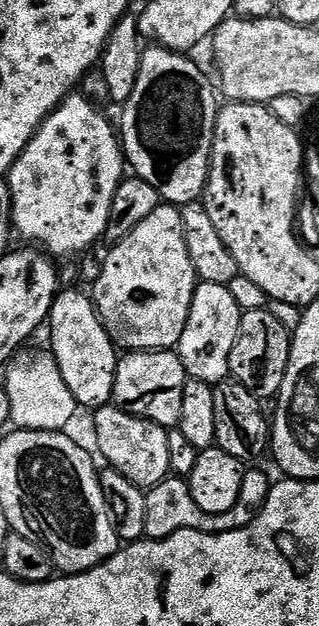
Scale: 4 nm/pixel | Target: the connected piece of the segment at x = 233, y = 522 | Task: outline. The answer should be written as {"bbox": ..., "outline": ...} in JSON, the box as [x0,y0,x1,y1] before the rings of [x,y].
{"bbox":[145,467,272,541],"outline":[[[251,467],[244,472],[241,483],[241,495],[237,495],[237,503],[229,507],[224,513],[210,513],[201,511],[197,503],[193,503],[190,484],[176,475],[169,475],[161,483],[146,490],[147,502],[145,503],[145,534],[152,541],[164,541],[169,535],[177,531],[201,531],[202,533],[228,533],[249,524],[261,511],[266,503],[271,490],[272,478],[267,478],[261,470]]]}

